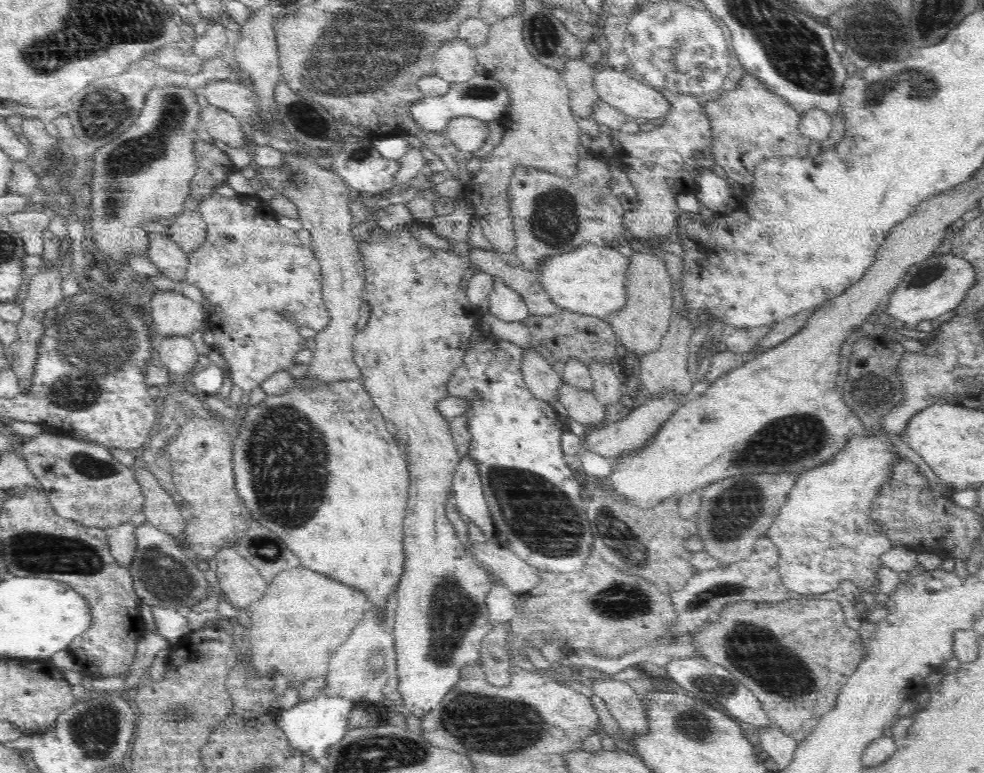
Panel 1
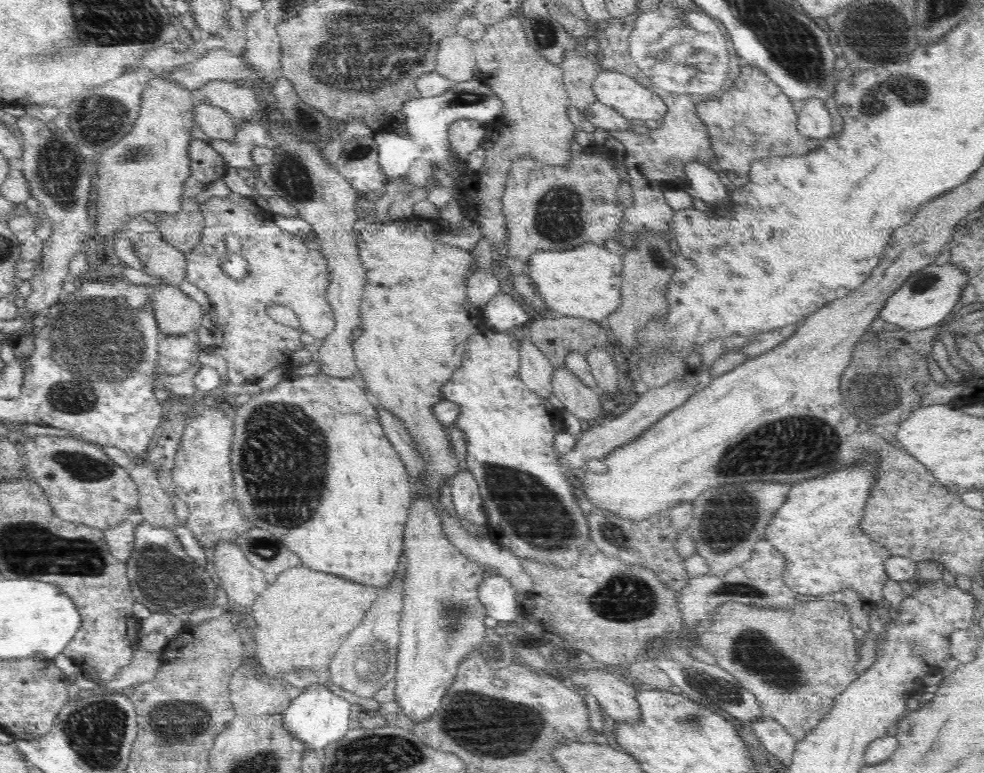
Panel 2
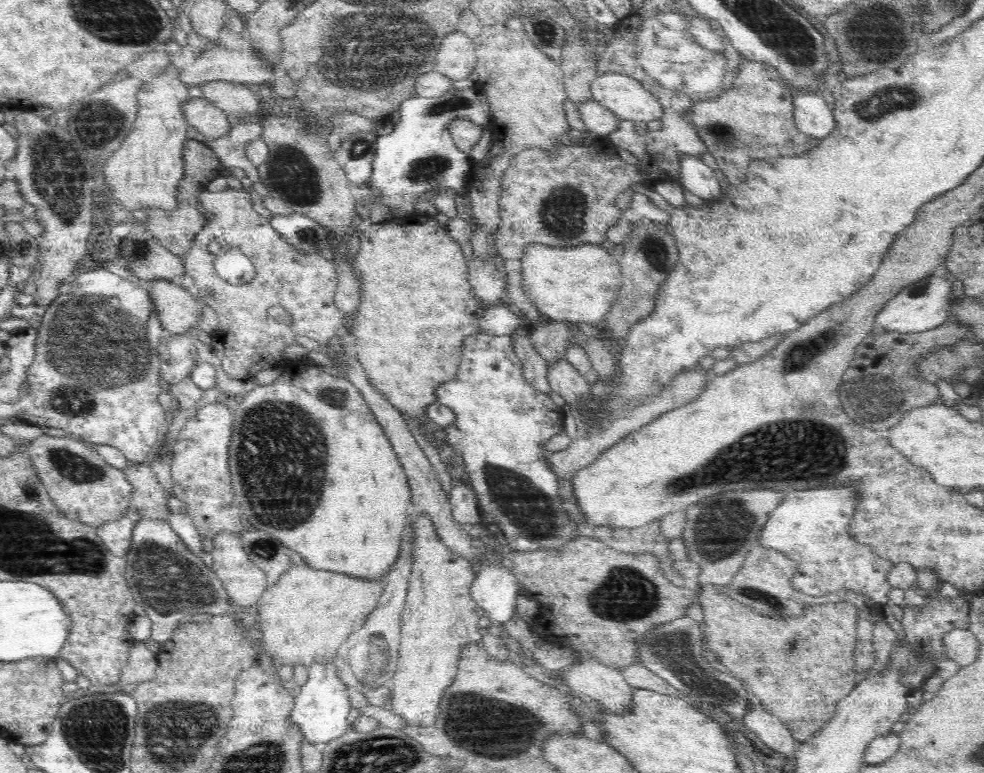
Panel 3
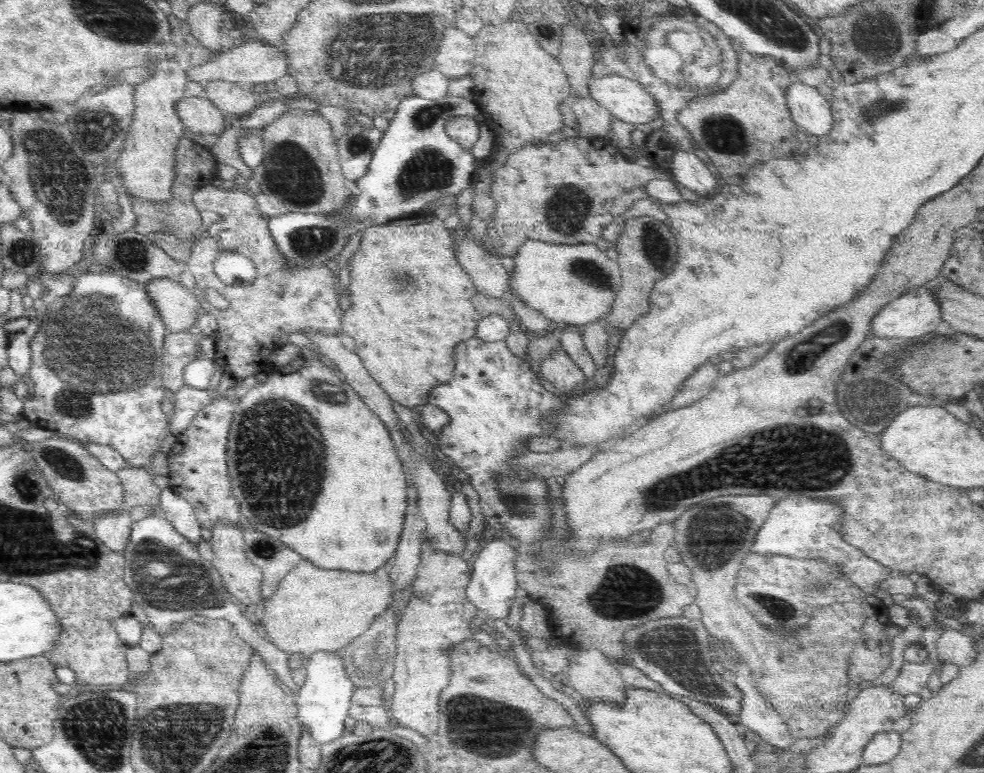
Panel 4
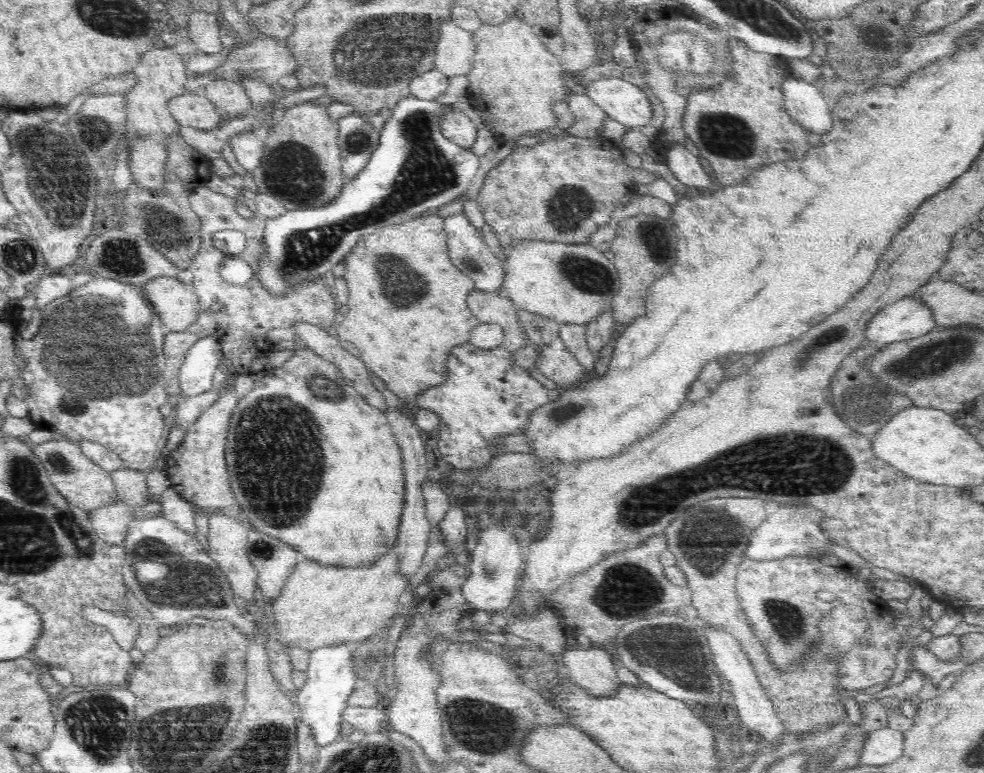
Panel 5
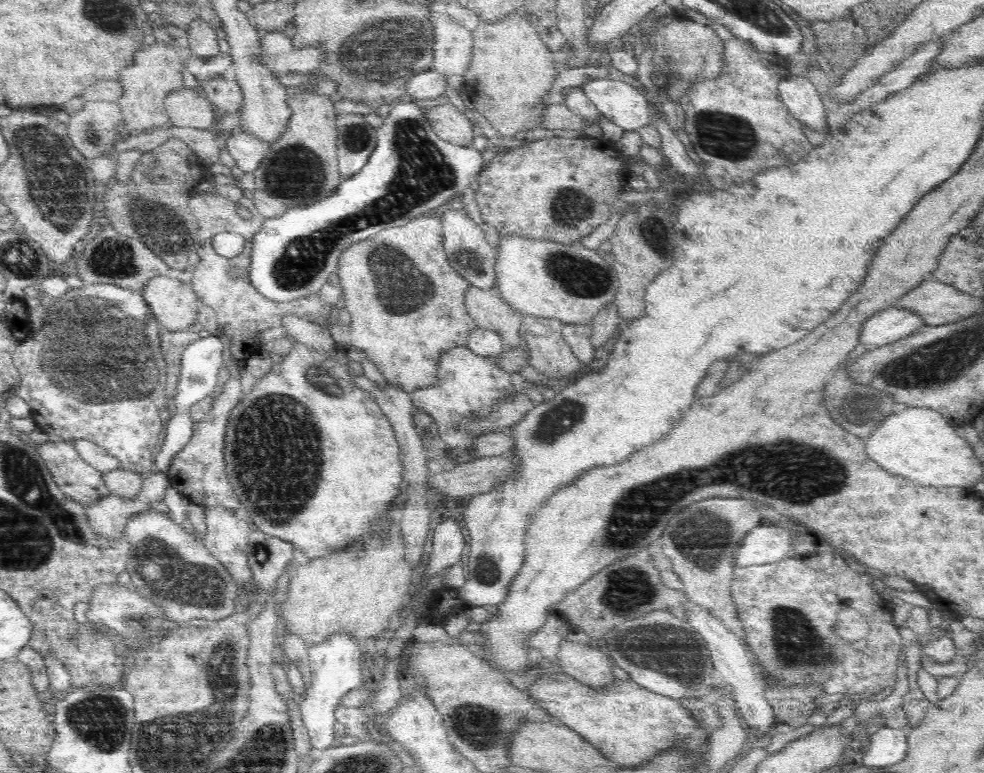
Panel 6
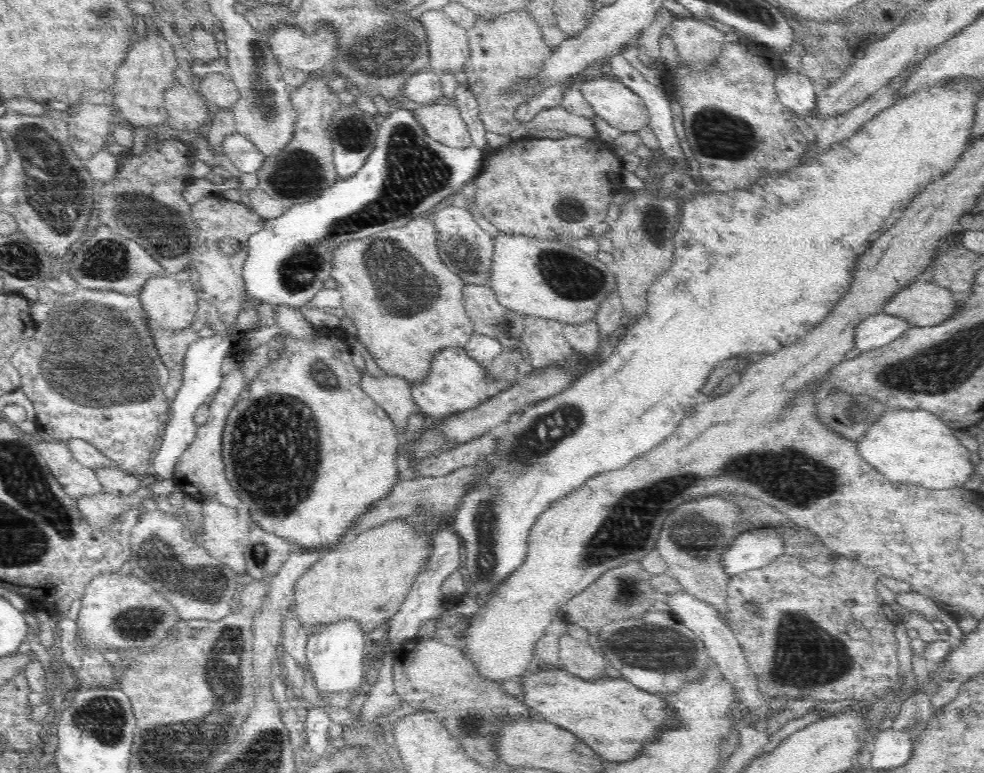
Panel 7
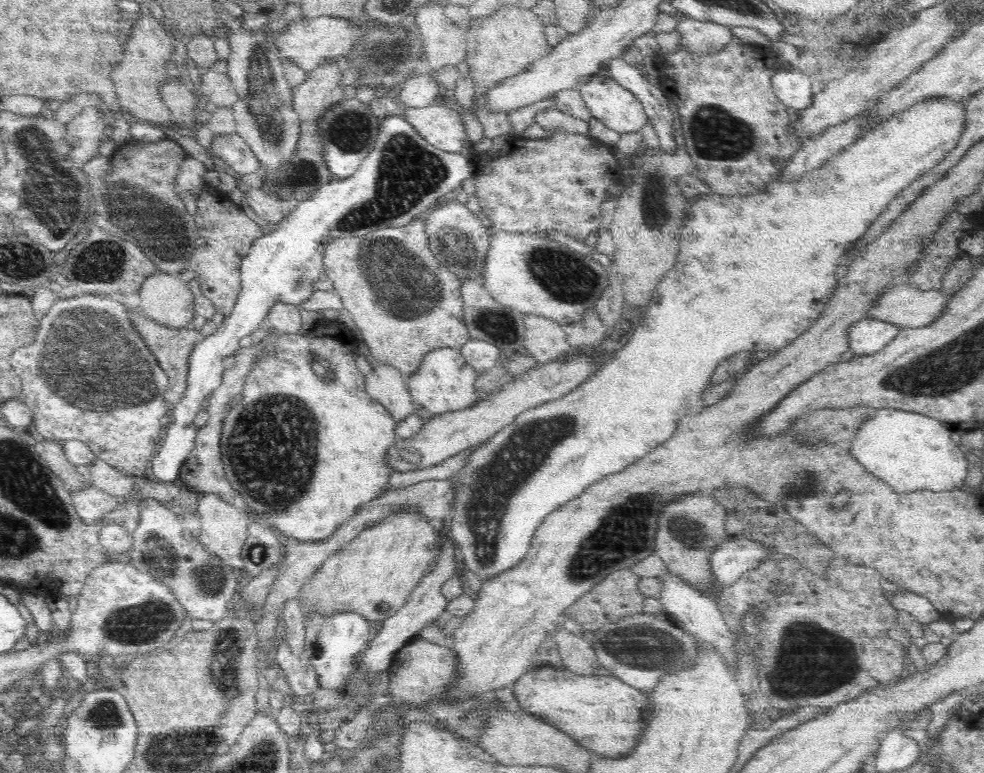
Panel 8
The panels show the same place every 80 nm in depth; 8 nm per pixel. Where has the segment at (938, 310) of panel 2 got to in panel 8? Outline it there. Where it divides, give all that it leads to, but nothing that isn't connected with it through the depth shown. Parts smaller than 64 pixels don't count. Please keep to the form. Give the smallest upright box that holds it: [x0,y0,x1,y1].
[848,320,900,356]

